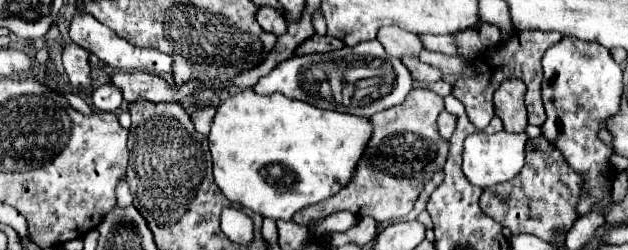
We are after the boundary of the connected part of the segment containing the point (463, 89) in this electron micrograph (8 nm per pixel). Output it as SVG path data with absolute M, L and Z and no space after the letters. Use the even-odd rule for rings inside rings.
M519 32L519 36L515 40L509 40L509 46L503 50L503 54L495 54L497 50L491 50L487 58L475 60L473 62L475 76L471 76L471 78L459 78L455 82L451 94L465 106L469 120L477 128L483 130L489 124L489 120L495 116L493 92L501 86L501 82L505 82L509 78L519 78L527 86L525 106L527 106L527 112L529 112L529 124L541 126L545 122L545 110L543 110L543 104L541 104L541 80L543 80L541 58L543 58L543 54L545 54L547 48L551 48L553 44L557 44L557 40L561 40L561 36L557 36L553 32Z

